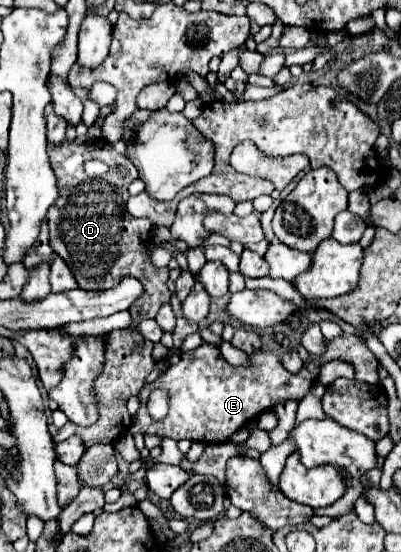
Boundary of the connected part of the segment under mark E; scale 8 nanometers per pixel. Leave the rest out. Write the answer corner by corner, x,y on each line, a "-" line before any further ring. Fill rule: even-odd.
342,334
334,340
326,340
326,352
322,356
310,354
310,360
298,374
288,372
280,358
272,352
256,352
250,356
250,362
246,366
232,366
228,364
220,348
214,344
202,342
198,348
182,352
180,362
166,372
160,374
160,378
152,384
146,384
140,392
140,410
134,416
134,432
142,434
156,434
164,436
170,432
176,432
176,440
196,440
204,444
220,444
226,442
234,432
244,428
252,418
258,418
262,412
272,410
278,404
284,404
288,400
302,400
308,390
316,384
320,366
332,360
342,360
354,366
356,380
362,380
366,384
378,384
378,360
366,346
366,342
360,336
354,334
-
154,388
164,388
170,392
170,414
166,420
150,420
150,414
146,412
148,396

